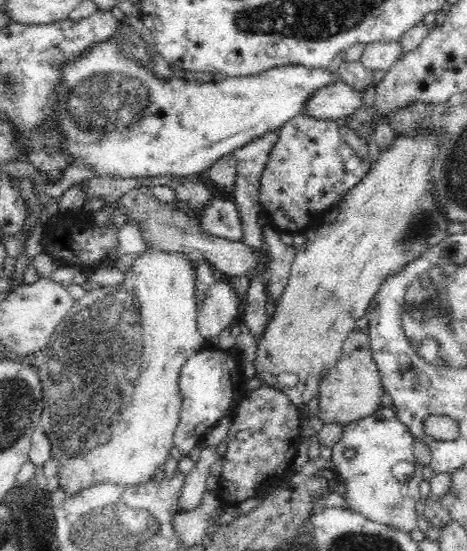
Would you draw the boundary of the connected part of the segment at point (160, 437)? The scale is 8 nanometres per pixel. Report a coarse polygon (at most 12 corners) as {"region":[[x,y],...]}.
{"region":[[147,246],[39,354],[68,493],[149,485],[204,339]]}

